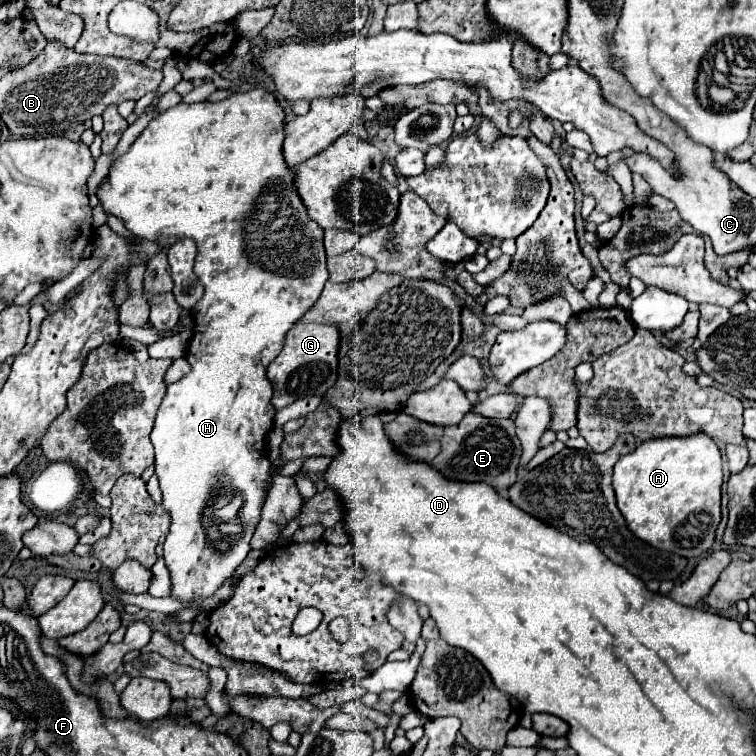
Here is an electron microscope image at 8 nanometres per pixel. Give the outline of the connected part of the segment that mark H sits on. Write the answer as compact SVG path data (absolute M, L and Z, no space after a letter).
M252 89L244 93L234 93L232 97L210 103L180 103L156 119L148 123L148 127L140 133L140 137L132 143L132 147L116 159L114 169L110 171L108 179L102 183L98 189L98 199L104 205L106 213L112 213L120 217L126 225L126 229L134 237L144 237L148 241L156 241L162 247L170 247L180 239L194 239L198 245L198 255L196 255L196 265L194 271L204 287L202 299L194 305L192 317L194 317L194 333L188 345L186 359L192 365L192 371L184 375L180 381L168 385L168 391L164 395L164 401L160 405L156 425L152 429L152 445L156 453L156 477L160 481L160 489L164 495L164 509L168 509L172 517L170 533L164 541L164 559L166 567L170 571L170 581L172 581L172 599L178 599L182 603L192 603L200 601L206 597L212 597L226 581L230 581L238 569L238 565L246 559L250 553L250 537L260 521L260 509L264 503L264 491L266 491L266 481L270 477L270 461L264 451L264 439L266 433L272 429L274 423L274 405L270 403L272 399L272 385L266 377L266 367L274 357L282 351L282 343L286 339L286 333L300 321L300 317L314 305L314 301L320 297L324 283L328 279L328 269L326 269L326 251L324 251L324 231L320 231L318 223L308 219L306 205L302 203L298 189L296 189L296 171L292 167L286 167L286 159L282 155L282 139L284 139L284 125L286 125L286 111L278 103L276 95L266 91L266 89Z

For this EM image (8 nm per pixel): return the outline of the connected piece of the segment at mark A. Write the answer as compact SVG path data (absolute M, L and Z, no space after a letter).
M694 435L686 439L654 439L644 441L634 453L624 455L614 465L614 491L618 509L624 515L628 529L660 551L670 551L680 557L702 557L714 545L714 535L722 519L722 455L708 435Z

